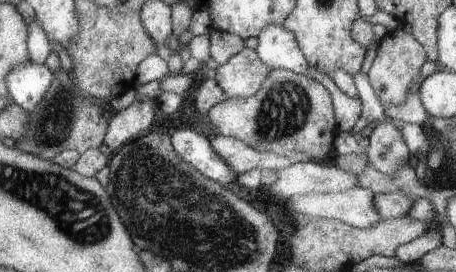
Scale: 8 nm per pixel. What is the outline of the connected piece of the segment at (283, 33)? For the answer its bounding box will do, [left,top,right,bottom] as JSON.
[254,24,362,132]

